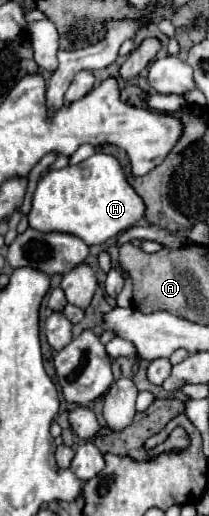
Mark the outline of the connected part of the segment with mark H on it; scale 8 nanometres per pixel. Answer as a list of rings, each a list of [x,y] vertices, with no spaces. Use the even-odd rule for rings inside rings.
[[[97,152],[81,164],[69,164],[61,170],[47,170],[37,182],[27,220],[33,230],[73,234],[91,246],[103,244],[127,230],[143,218],[143,212],[145,204],[141,204],[141,198],[133,192],[133,188],[129,188],[119,162],[109,154]]]

